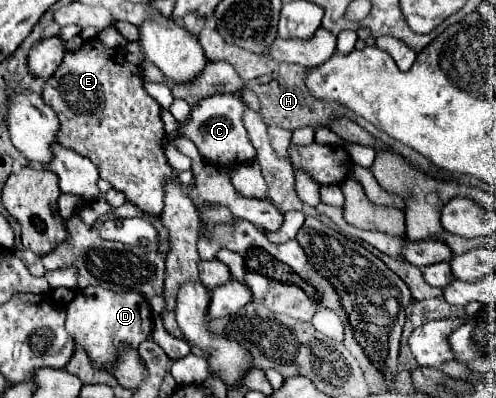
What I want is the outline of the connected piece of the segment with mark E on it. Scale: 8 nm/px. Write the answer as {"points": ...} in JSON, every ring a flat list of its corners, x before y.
{"points":[[91,38,85,42,77,52,67,52,55,74,45,82,43,88,43,102,49,104,55,114,59,116,59,144,87,156,93,164,97,164,101,178,109,180,113,188,127,194,127,200,137,204,141,212,159,216,163,212,163,196,165,186,169,182,177,182,177,172,167,162,163,150,163,120,161,120,161,106,147,96,143,86,143,76,137,64,125,60,123,48,107,48,101,44,99,38]]}

